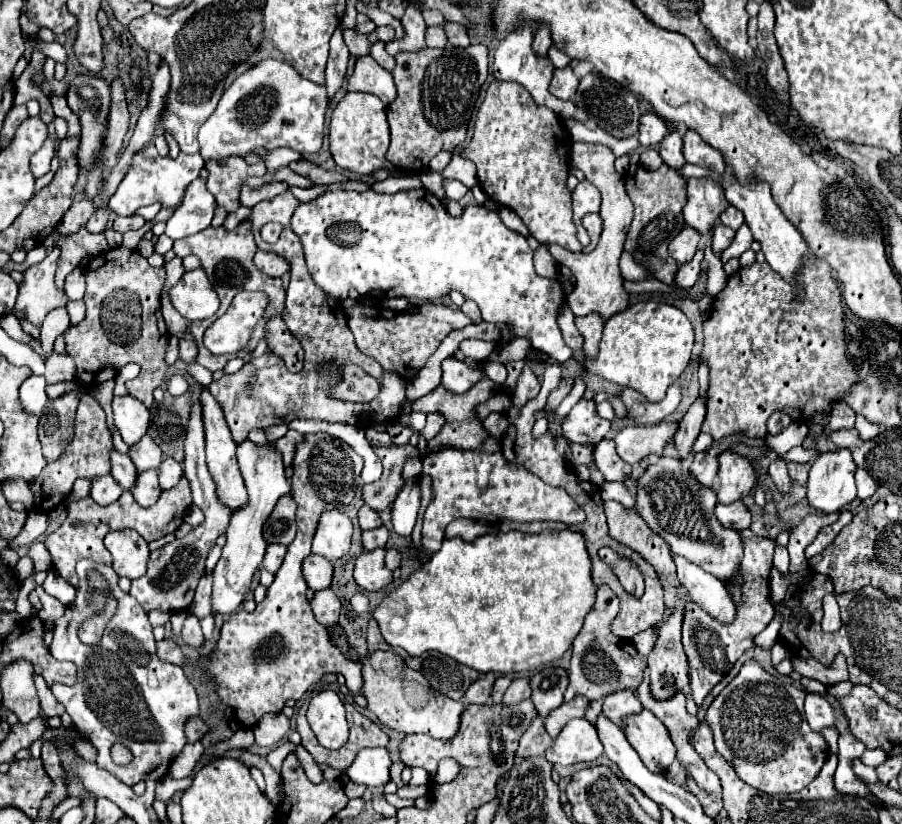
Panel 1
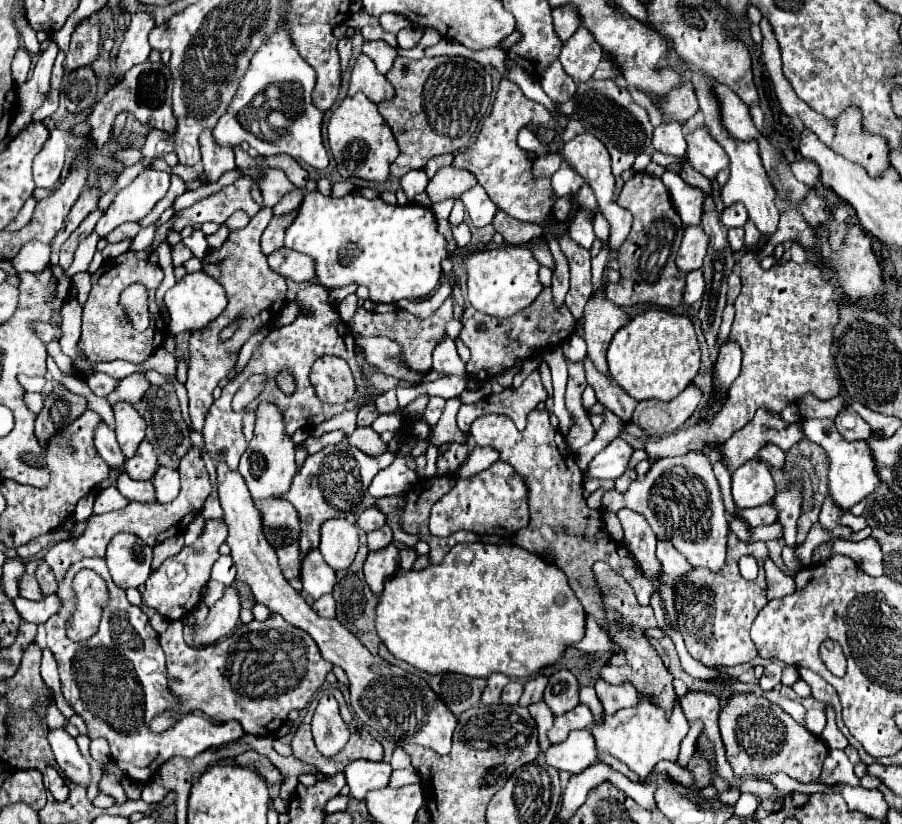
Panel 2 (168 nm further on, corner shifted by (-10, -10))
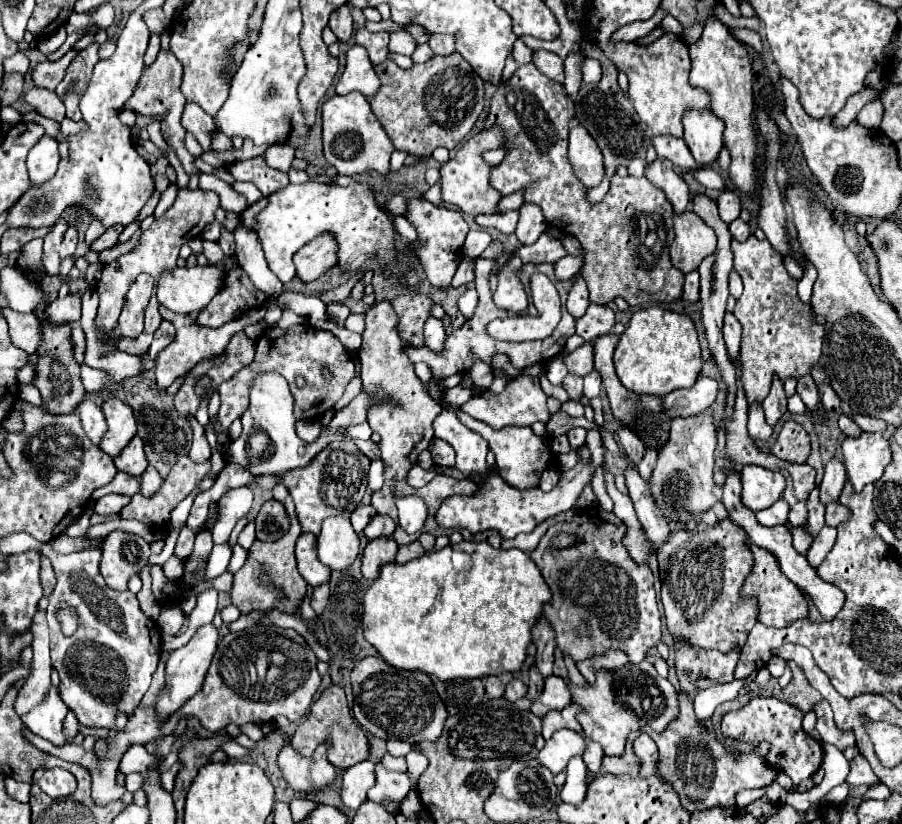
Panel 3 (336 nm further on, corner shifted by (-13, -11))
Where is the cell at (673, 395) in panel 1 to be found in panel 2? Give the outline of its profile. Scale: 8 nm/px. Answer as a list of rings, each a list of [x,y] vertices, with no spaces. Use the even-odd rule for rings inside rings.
[[[688,385],[670,403],[664,401],[640,401],[634,409],[632,421],[650,437],[662,437],[676,431],[698,407],[702,393],[696,385]]]

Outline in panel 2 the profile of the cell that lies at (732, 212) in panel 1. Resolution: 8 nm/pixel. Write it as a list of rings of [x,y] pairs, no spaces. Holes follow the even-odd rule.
[[[732,205],[732,207],[726,207],[724,213],[722,213],[722,223],[730,229],[730,227],[744,227],[748,221],[748,215],[746,215],[746,209],[742,205]]]

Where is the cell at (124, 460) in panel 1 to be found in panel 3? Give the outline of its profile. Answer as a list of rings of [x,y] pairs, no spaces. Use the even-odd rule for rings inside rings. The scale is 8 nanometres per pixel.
[[[81,400],[81,404],[77,404],[75,414],[81,418],[81,426],[87,432],[87,436],[93,440],[93,444],[99,444],[103,434],[107,432],[107,424],[103,420],[103,412],[101,408],[91,402],[91,400]]]

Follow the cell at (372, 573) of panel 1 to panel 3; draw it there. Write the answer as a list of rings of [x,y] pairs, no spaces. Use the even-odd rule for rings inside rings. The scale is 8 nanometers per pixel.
[[[379,536],[375,540],[369,540],[369,544],[363,550],[361,556],[361,572],[367,580],[375,580],[379,576],[379,568],[387,562],[393,562],[397,554],[397,544],[393,538]]]

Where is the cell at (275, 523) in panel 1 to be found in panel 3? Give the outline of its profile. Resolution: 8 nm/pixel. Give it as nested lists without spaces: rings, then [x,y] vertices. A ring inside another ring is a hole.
[[[269,500],[261,506],[257,518],[257,540],[263,542],[275,542],[289,530],[289,518],[285,512],[285,506],[277,500]]]

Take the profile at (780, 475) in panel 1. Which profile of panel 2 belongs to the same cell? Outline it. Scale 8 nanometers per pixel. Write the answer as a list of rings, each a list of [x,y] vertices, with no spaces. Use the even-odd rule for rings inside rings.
[[[766,445],[762,451],[760,451],[760,457],[764,459],[764,461],[768,461],[772,467],[776,467],[776,469],[782,469],[784,467],[784,451],[780,451],[778,447],[774,447],[774,445]]]

